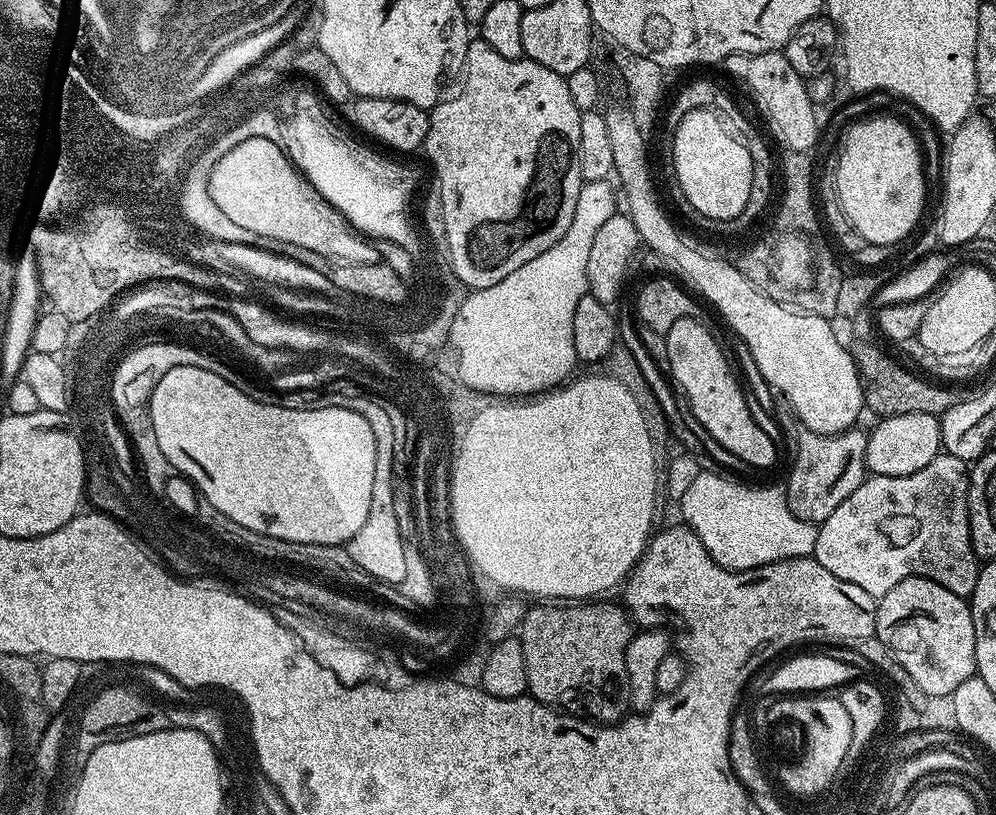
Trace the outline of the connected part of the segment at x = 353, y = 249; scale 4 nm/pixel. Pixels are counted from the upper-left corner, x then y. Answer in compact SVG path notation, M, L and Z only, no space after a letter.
M252 137L226 153L211 174L211 189L218 197L218 202L226 207L227 214L233 219L239 219L241 223L282 238L283 241L306 246L307 249L314 250L329 261L366 264L382 260L382 254L376 249L379 247L373 241L365 240L359 232L348 233L340 220L336 219L336 215L327 206L322 206L322 198L318 198L314 190L310 190L301 182L293 166L282 166L280 152L272 149L266 137Z

